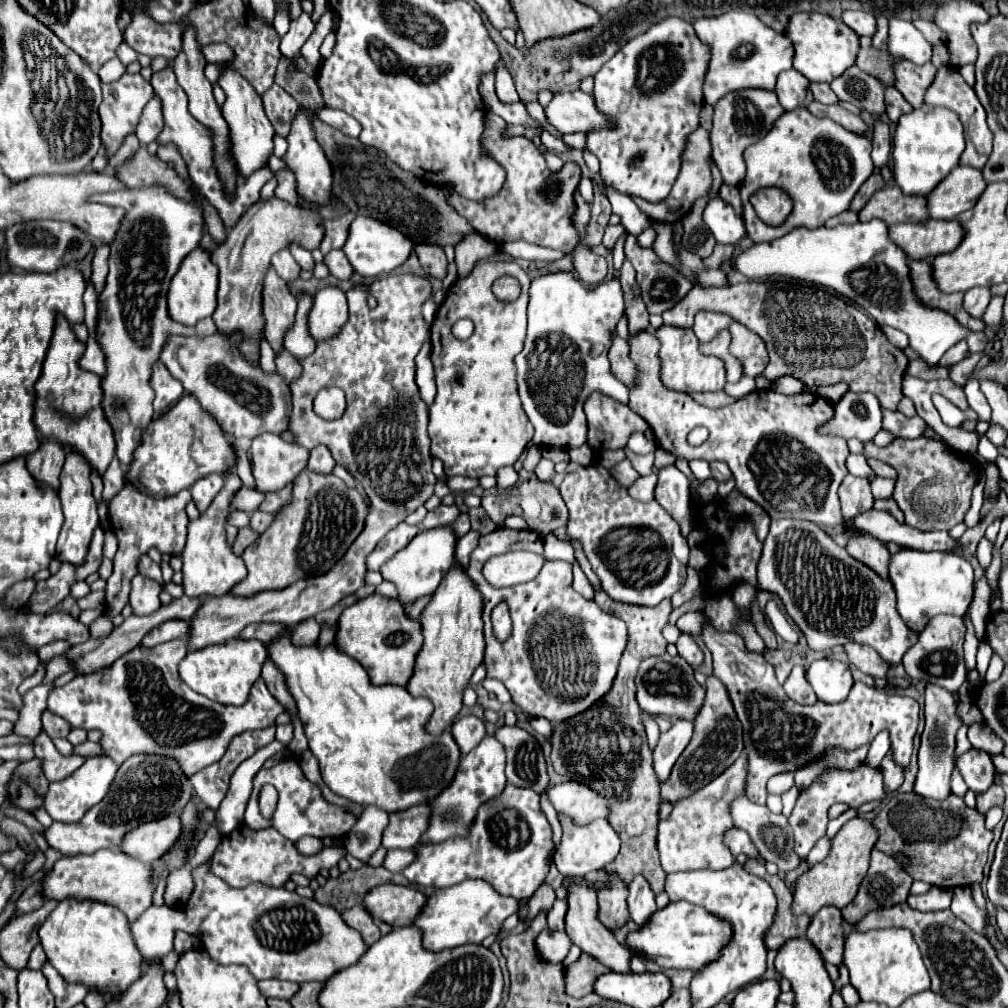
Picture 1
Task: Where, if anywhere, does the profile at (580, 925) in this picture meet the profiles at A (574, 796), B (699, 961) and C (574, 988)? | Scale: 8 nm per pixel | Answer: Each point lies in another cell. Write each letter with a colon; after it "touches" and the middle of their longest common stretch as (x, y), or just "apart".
A: apart
B: touches (628, 949)
C: touches (596, 960)

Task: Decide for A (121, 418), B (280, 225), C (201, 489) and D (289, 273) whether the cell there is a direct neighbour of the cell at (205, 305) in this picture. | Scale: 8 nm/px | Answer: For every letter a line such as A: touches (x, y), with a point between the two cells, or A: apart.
A: touches (168, 292)
B: touches (217, 282)
C: apart
D: apart

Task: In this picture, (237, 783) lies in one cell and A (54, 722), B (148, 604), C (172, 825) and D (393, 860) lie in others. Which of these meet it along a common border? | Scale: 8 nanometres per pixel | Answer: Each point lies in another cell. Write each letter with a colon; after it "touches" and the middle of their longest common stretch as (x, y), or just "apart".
A: apart
B: apart
C: apart
D: apart

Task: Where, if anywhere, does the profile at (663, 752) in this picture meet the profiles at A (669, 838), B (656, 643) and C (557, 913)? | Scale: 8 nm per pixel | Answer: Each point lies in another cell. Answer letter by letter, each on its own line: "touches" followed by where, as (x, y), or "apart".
A: apart
B: touches (653, 768)
C: apart

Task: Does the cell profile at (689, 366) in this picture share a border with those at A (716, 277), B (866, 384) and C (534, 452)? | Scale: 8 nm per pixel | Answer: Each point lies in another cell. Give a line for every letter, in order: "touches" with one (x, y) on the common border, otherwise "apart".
A: apart
B: touches (676, 326)
C: apart

